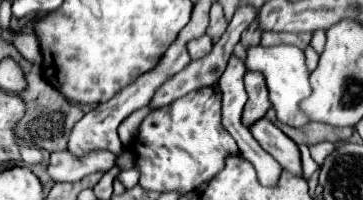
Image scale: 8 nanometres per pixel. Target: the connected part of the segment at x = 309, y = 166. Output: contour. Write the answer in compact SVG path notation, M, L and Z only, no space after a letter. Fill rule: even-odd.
M299 146L299 150L301 150L301 166L303 166L303 178L305 180L309 180L311 178L311 174L319 168L317 166L317 162L311 158L311 154L309 154L309 148L307 146Z

